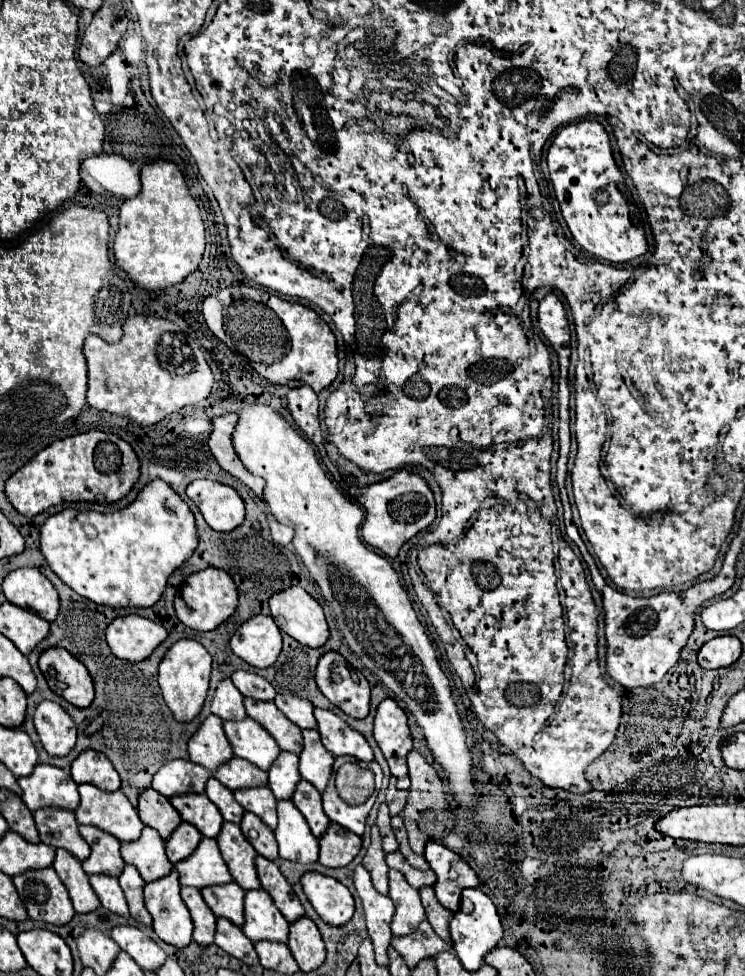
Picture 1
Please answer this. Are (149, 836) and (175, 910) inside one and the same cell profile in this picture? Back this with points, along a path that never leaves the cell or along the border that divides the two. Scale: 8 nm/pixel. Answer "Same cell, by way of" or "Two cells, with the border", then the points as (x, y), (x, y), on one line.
Two cells, with the border (146, 883), (152, 882), (153, 880), (158, 880), (163, 876), (167, 876), (167, 874), (171, 873), (174, 869)

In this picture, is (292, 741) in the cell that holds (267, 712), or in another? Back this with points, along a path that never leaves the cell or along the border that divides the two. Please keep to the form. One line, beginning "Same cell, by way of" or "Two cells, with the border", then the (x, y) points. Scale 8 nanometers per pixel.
Same cell, by way of (285, 740)

